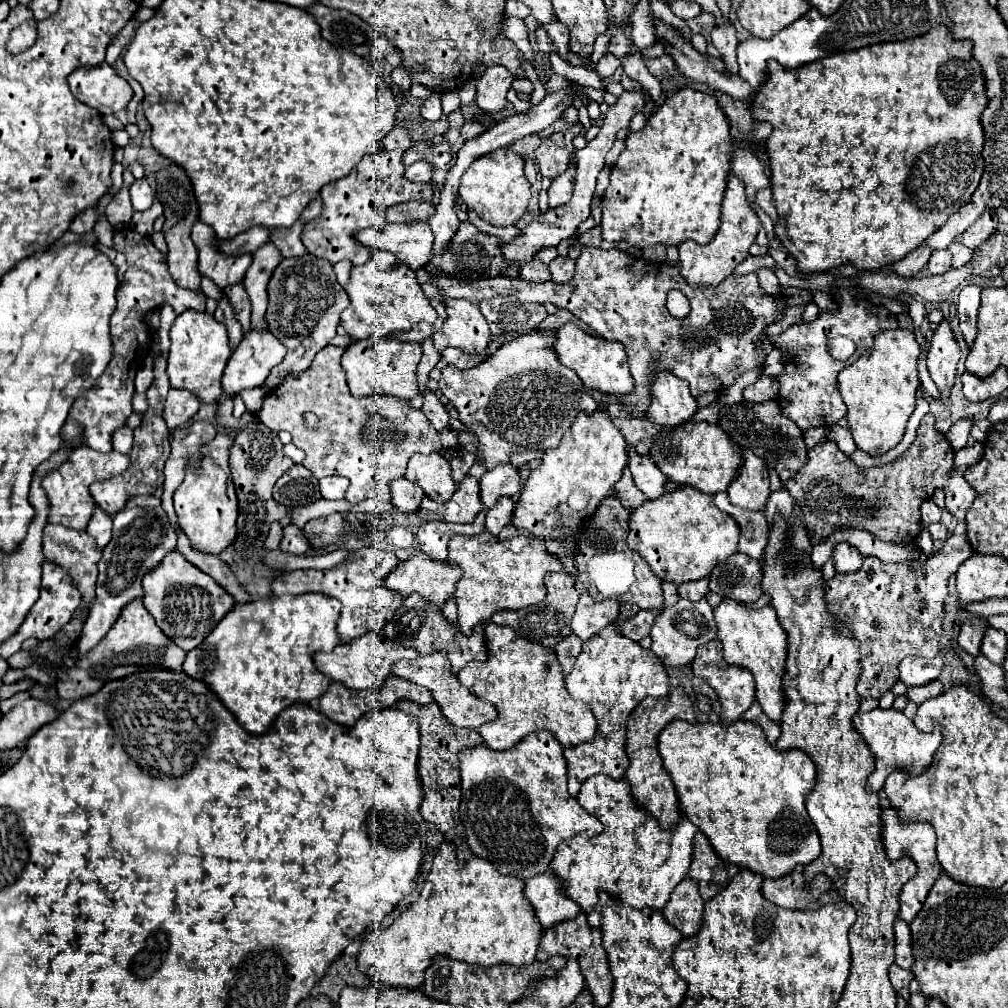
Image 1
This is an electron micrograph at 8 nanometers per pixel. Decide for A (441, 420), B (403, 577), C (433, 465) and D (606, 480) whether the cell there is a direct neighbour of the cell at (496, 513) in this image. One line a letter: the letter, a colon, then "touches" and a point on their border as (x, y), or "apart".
A: apart
B: apart
C: apart
D: touches (513, 511)

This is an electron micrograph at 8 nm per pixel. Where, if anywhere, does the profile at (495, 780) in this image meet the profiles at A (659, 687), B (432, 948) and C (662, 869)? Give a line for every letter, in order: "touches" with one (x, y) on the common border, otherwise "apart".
A: touches (567, 774)
B: touches (507, 874)
C: touches (580, 833)

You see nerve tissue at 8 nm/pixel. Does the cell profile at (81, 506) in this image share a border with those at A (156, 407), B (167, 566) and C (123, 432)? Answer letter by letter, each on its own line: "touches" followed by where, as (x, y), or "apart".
A: touches (108, 478)
B: apart
C: touches (120, 451)

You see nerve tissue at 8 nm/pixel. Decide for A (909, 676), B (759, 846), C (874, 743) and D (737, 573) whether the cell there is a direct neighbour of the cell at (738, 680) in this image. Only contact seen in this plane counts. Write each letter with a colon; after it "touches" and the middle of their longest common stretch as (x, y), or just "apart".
A: apart
B: touches (731, 722)
C: apart
D: apart

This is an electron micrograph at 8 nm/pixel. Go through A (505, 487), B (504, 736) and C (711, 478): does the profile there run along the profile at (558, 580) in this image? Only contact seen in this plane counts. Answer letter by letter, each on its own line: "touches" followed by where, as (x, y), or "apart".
A: apart
B: touches (520, 635)
C: apart

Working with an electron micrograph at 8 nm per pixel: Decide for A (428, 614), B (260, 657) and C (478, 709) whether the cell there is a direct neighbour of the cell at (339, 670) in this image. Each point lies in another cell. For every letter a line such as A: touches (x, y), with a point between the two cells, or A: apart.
A: touches (400, 644)
B: touches (316, 665)
C: touches (402, 659)

